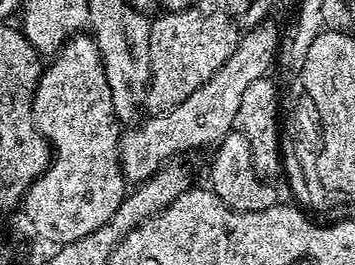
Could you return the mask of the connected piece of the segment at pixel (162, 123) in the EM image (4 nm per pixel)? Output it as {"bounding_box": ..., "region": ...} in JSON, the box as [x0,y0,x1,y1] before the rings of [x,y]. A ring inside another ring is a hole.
{"bounding_box":[117,21,277,184],"region":[[[273,21],[260,23],[254,31],[242,37],[235,53],[227,57],[223,69],[215,73],[183,105],[163,115],[149,115],[146,123],[134,126],[120,136],[117,144],[117,156],[121,162],[121,174],[130,184],[146,183],[160,167],[181,157],[184,151],[197,151],[200,147],[212,148],[220,143],[223,136],[234,130],[239,100],[251,81],[264,79],[273,67],[273,58],[277,55],[277,27]],[[142,126],[142,127],[141,127]],[[134,130],[134,131],[133,131]]]}

